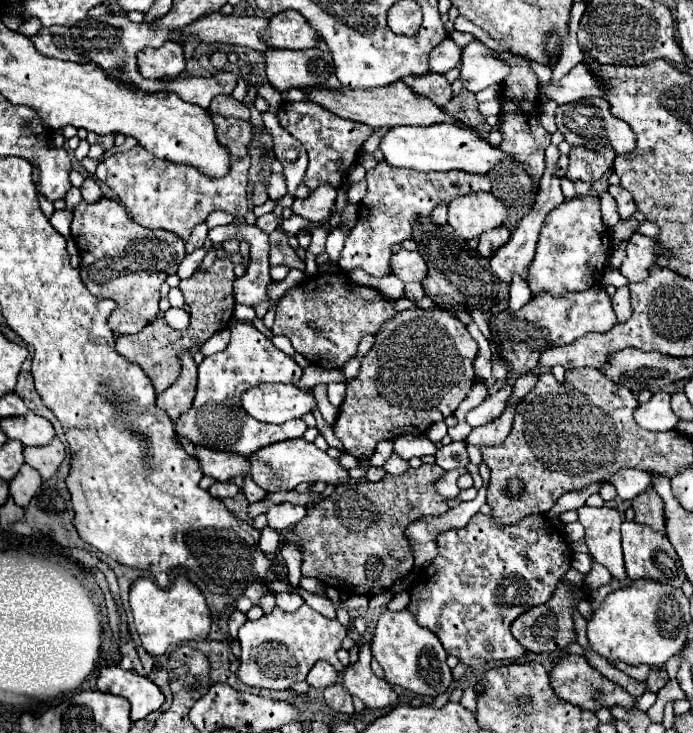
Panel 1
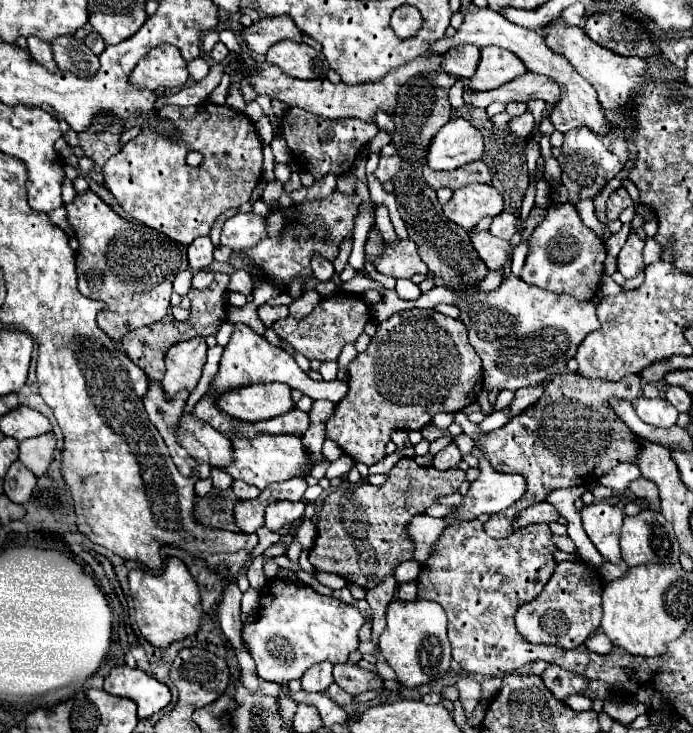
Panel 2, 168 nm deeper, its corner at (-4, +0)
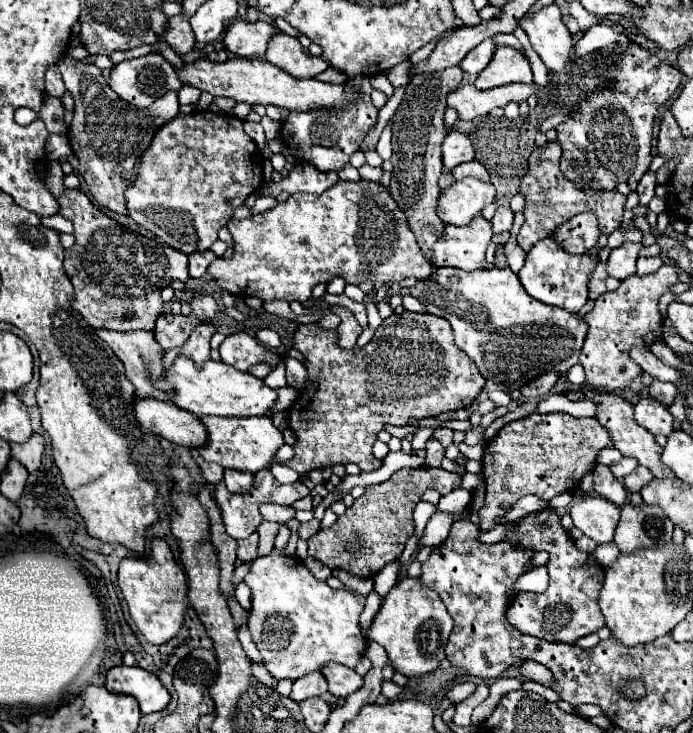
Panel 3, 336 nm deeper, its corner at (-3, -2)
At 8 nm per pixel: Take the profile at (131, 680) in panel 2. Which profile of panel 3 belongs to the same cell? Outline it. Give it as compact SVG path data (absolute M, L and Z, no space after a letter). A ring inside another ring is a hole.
M115 666L107 672L107 684L105 688L109 692L121 692L121 694L129 694L135 696L135 700L139 702L139 708L143 714L151 714L151 712L159 712L169 704L169 692L167 688L161 684L161 680L139 668L139 666Z

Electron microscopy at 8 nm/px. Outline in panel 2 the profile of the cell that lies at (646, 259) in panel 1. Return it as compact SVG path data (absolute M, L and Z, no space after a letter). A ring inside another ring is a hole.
M630 234L624 248L618 254L618 270L624 278L634 278L644 270L644 258L642 258L642 250L644 250L644 240L638 238L638 234Z

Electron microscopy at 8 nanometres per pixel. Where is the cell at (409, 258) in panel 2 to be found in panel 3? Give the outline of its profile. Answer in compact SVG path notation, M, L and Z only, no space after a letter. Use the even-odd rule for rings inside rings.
M371 180L343 182L325 190L321 196L313 194L291 194L289 200L279 202L275 208L261 214L253 214L245 220L231 218L227 228L233 236L233 254L229 258L217 258L207 274L225 292L233 296L257 296L261 302L287 300L287 302L307 302L311 290L317 284L329 284L333 278L341 276L347 284L359 286L363 280L371 280L375 286L385 282L399 282L405 278L429 278L433 272L431 262L423 256L415 234L409 228L405 212L391 198L389 188Z

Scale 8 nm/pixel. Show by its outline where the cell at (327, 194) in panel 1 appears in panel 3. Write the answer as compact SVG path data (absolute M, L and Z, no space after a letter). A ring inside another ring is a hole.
M301 162L297 164L281 182L273 182L271 186L267 186L265 190L259 190L259 194L263 196L277 196L279 192L287 190L289 194L295 192L311 192L311 194L323 194L327 188L331 188L335 182L339 180L337 172L321 172L315 170L315 166L311 162Z

